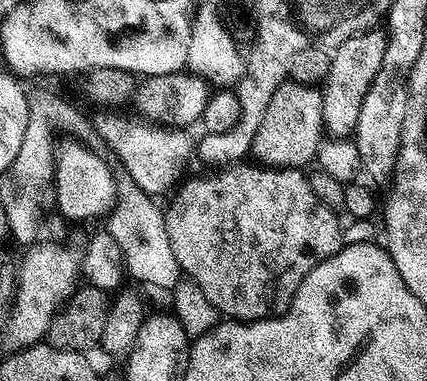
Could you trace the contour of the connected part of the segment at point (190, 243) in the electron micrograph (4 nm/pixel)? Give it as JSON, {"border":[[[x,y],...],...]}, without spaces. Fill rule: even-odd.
{"border":[[[245,165],[223,166],[208,175],[198,175],[189,177],[175,190],[176,195],[173,197],[168,209],[165,208],[164,223],[166,235],[170,248],[178,261],[181,272],[192,282],[196,283],[208,301],[214,305],[217,310],[226,317],[233,317],[243,322],[251,322],[255,319],[265,319],[283,315],[290,308],[290,303],[294,300],[296,289],[316,265],[320,265],[328,257],[337,253],[338,248],[343,246],[342,231],[338,228],[338,219],[333,210],[325,207],[312,193],[309,178],[301,170],[293,167],[271,167],[263,165],[253,165],[254,167],[244,167]]]}

